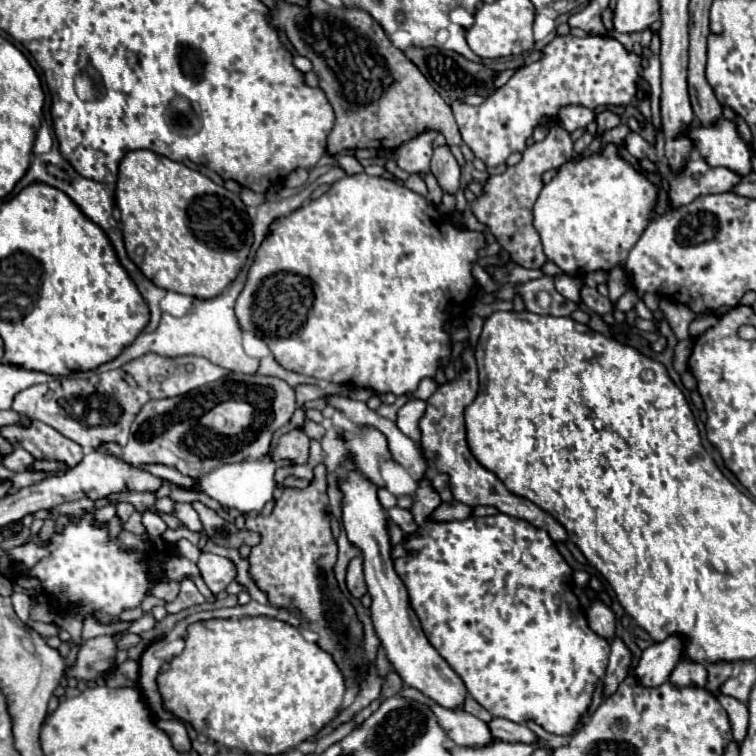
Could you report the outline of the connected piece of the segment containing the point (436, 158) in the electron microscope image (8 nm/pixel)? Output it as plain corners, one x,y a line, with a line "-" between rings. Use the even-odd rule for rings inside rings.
437,146
431,158
431,172
435,174
441,188
449,194
455,194
459,188
459,164
451,154
449,146

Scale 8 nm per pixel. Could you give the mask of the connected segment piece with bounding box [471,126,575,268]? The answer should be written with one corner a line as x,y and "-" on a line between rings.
553,126
553,128
549,128
549,134
543,142
535,142
525,148
519,164
507,166
505,172
499,176
489,176
489,180
483,186
485,194
479,196
471,204
473,214
491,228
491,232
497,236
497,242
501,244
501,248
509,252
511,260
525,268
541,268
547,260
547,256
543,254
543,244
541,244
539,232
535,230
533,218
531,218
535,198
539,196
539,190
543,190
541,176
547,170
567,164
573,158
573,154
575,152
573,152
573,142
569,138
569,132
559,126

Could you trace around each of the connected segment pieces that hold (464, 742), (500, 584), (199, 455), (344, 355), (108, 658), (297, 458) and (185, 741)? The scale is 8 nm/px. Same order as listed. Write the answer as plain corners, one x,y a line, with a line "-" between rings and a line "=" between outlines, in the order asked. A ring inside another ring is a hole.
403,686
399,696
403,698
411,698
411,700
417,700
425,706
431,708
431,712
437,716
439,720
439,726
447,732
447,736
457,744
457,746
485,746
493,740
487,724
463,710
449,710
449,708
443,708
439,704
435,704
433,700
429,700
425,694
421,694
419,690
415,688
409,688
409,686
=
427,478
419,484
417,492
415,492
415,502
413,502
413,516
415,522
419,524
419,536
409,536
405,550
407,556
397,558
395,560
395,570
399,574
399,578
403,580
403,584
407,586
409,592
409,600
411,600
411,608
415,610
417,618
421,620
421,628
429,640
429,644
439,652
439,656
457,672
457,676
463,680
467,694
473,696
485,710
489,710
493,716
501,716
513,722
527,722
533,720
537,722
543,730
551,732
551,734
573,734
575,728
579,726
581,716
585,714
589,702
591,702
591,694
595,688
595,682
605,674
607,668
607,658
609,658
609,642
599,638
585,620
585,612
579,606
575,594
571,592
571,566
563,560
563,556
557,552
555,542
549,538
549,534
545,530
539,530
535,526
531,526
525,520
507,516
507,514
495,514
495,516
485,516
485,518
477,518
477,516
469,516
461,522
429,522
427,516
439,506
439,494
431,488
431,484
427,482
=
229,374
217,382
195,388
183,396
151,400
137,414
129,442
119,446
117,442
103,442
99,450
109,452
123,462
131,464
153,464
161,462
167,466
175,466
181,474
191,478
201,478
221,464
243,462
243,460
259,460
269,454
271,440
275,432
285,428
295,414
295,390
281,378
271,378
263,374
=
365,172
355,176
345,176
337,180
323,196
311,200
307,206
303,204
293,214
279,218
271,226
271,234
257,250
257,258
249,268
249,278
241,296
237,298
235,314
239,318
239,324
245,330
253,330
253,322
255,322
255,330
261,332
261,338
271,348
275,360
287,370
295,370
299,374
313,376
317,380
325,380
333,384
353,384
359,388
377,390
381,394
393,392
395,396
401,396
407,392
415,392
423,378
435,378
439,368
447,368
451,360
451,336
445,330
445,324
465,310
465,306
471,300
471,294
477,290
471,270
479,258
479,250
485,248
485,244
487,242
483,232
459,228
449,216
441,214
433,204
429,204
425,196
405,186
399,186
385,178
367,176
=
97,636
85,640
79,648
77,664
69,670
69,676
79,680
95,680
101,672
109,672
113,668
113,658
117,654
117,638
111,636
=
293,428
279,436
271,460
291,460
295,464
305,464
309,458
309,436
301,428
=
171,718
171,720
159,720
157,726
159,726
161,730
167,732
167,736
171,738
173,746
175,746
179,752
191,750
191,742
189,742
187,730
185,730
185,726
183,726
181,720
177,720
177,718

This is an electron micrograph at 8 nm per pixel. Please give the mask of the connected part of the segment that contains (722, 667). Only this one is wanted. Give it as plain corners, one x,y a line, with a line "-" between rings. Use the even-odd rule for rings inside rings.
715,662
715,664
707,664
705,668
707,668
707,686
705,686
705,690
711,692
713,696
719,696
723,682
731,676
733,664
729,664
729,662

